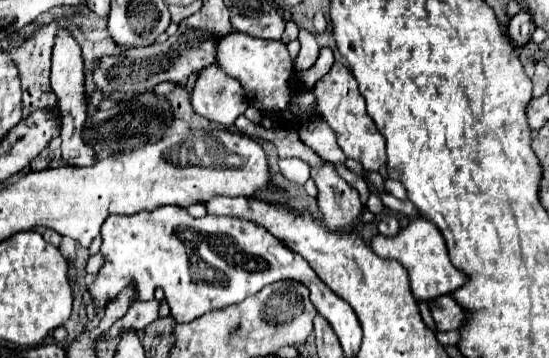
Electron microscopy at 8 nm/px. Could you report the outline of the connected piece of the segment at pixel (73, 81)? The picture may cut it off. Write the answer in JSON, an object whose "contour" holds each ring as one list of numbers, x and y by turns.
{"contour":[[61,28,53,46,53,66,51,66,51,88,59,102,59,128,61,128,61,150,63,160,71,166,93,166,97,162,95,150,83,138,83,126,89,118,89,100,85,94,85,68,79,42,69,30]]}

